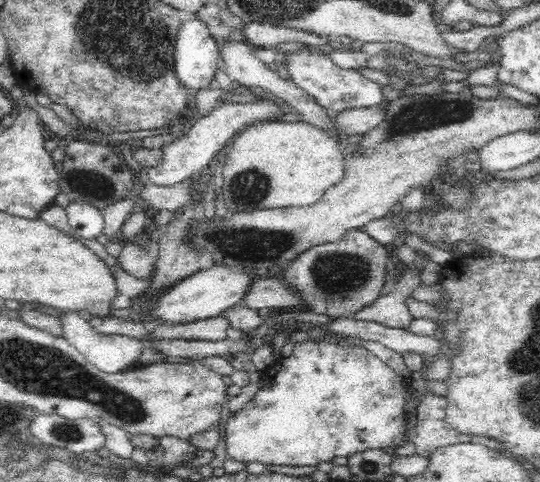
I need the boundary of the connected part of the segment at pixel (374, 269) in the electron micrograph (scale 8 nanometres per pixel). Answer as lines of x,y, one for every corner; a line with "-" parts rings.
350,229
338,242
305,250
286,265
282,276
290,287
298,289
306,297
312,311
338,319
362,310
382,295
386,259
384,245
362,229

